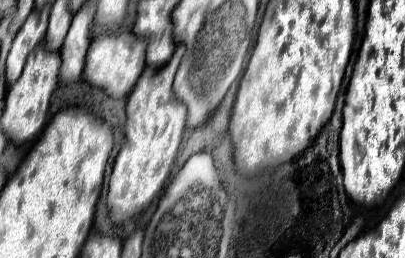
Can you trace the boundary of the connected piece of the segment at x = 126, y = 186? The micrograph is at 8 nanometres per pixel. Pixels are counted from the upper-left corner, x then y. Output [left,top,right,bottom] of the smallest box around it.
[107,45,187,225]

